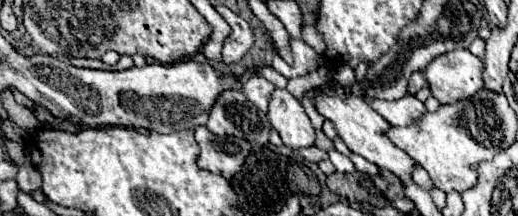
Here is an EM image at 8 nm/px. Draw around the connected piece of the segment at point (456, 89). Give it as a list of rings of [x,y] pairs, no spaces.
[[[455,49],[435,57],[425,69],[425,79],[431,95],[439,103],[457,103],[469,99],[483,87],[481,71],[481,59],[467,49]]]

